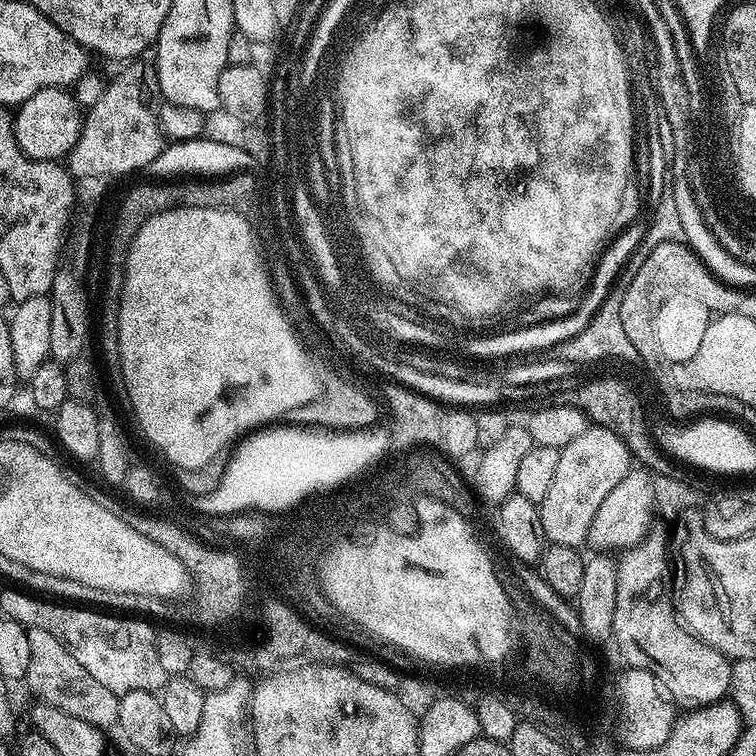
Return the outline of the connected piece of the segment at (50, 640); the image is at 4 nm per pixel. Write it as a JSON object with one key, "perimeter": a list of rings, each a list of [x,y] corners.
{"perimeter":[[[28,629],[30,638],[30,670],[26,677],[26,685],[37,697],[39,703],[50,708],[57,708],[74,718],[82,718],[82,722],[90,722],[101,730],[115,729],[119,722],[119,706],[121,697],[115,692],[106,690],[88,673],[86,666],[78,662],[64,647],[54,634],[46,634],[46,630]]]}

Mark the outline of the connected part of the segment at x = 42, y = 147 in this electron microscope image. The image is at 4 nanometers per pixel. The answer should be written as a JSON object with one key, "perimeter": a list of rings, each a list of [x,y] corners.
{"perimeter":[[[43,88],[15,109],[12,125],[18,146],[30,158],[59,161],[67,157],[78,142],[84,126],[84,116],[81,105],[77,104],[71,91]]]}

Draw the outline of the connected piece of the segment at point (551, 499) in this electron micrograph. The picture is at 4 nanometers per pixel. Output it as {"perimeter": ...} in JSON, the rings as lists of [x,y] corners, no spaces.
{"perimeter":[[[590,426],[586,434],[574,438],[570,446],[560,449],[558,471],[554,473],[554,482],[540,504],[545,541],[579,549],[580,543],[583,545],[587,541],[598,506],[602,506],[606,494],[626,478],[633,464],[634,459],[619,435],[602,427]]]}

